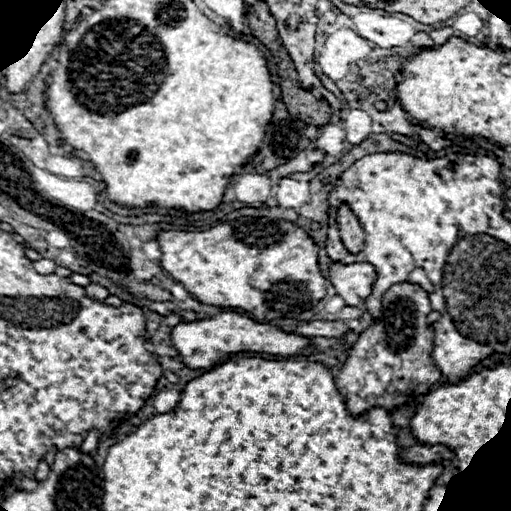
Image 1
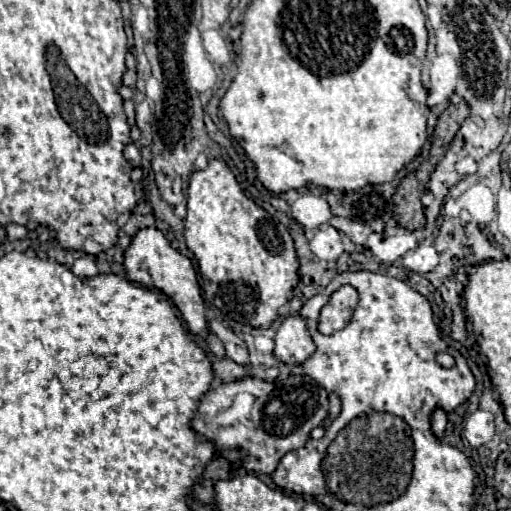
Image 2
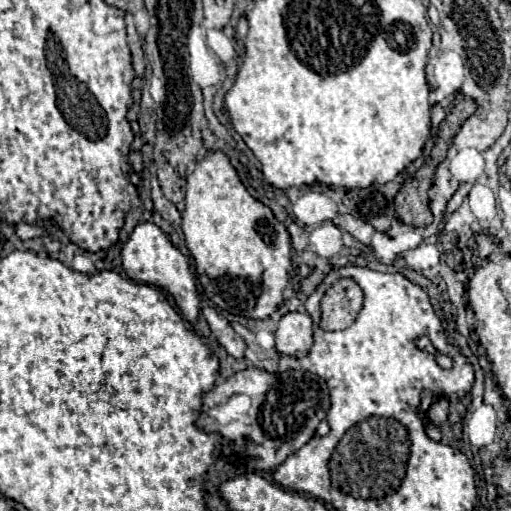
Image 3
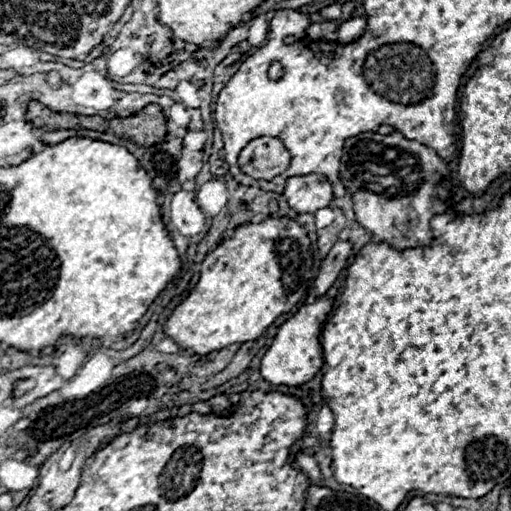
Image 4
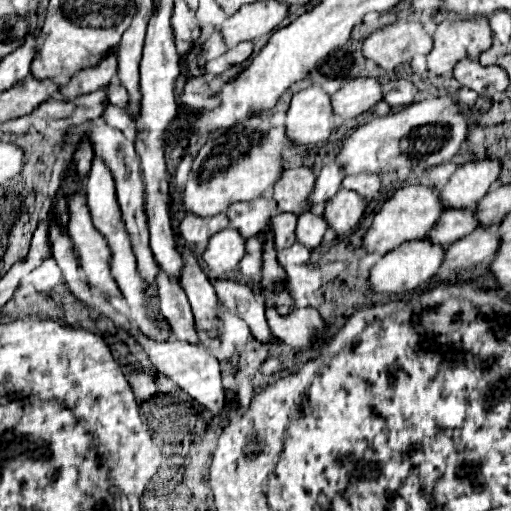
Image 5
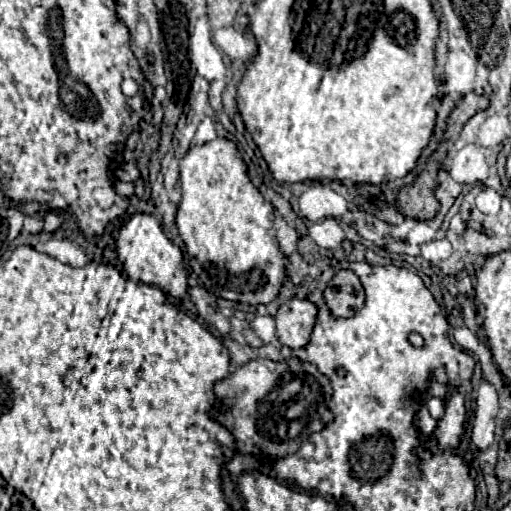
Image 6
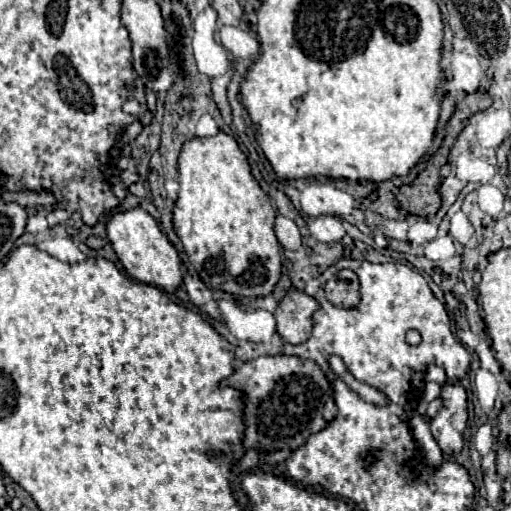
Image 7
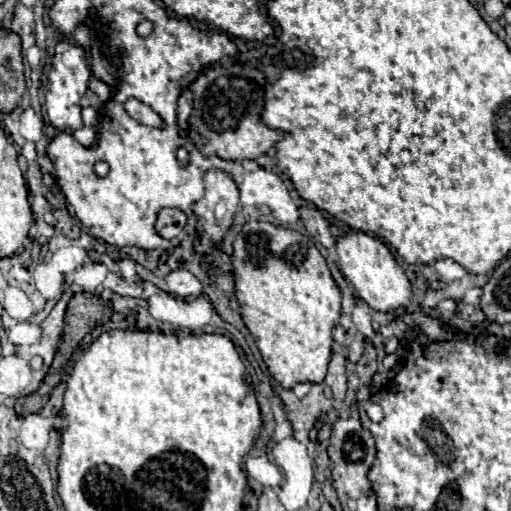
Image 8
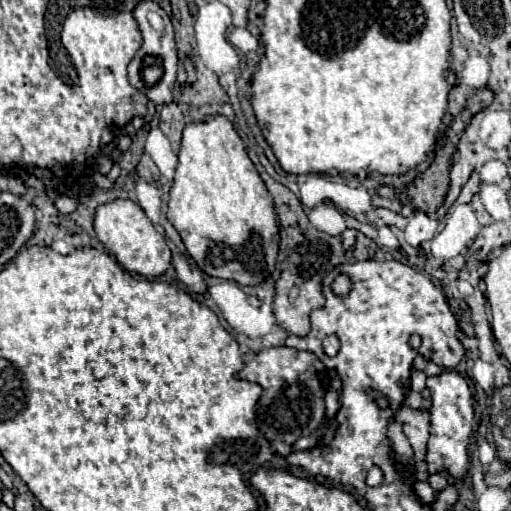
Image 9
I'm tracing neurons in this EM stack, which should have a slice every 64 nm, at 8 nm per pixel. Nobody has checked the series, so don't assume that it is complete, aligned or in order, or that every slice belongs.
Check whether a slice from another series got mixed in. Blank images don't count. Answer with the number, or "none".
5

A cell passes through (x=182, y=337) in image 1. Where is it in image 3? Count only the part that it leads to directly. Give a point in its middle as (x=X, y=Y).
(x=149, y=258)

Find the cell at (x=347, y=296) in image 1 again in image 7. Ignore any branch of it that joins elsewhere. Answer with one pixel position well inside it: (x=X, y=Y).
(x=295, y=312)

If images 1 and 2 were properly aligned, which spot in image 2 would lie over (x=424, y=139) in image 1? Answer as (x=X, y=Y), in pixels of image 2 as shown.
(x=450, y=321)

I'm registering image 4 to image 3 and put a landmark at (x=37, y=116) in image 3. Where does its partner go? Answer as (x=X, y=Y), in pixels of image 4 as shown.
(x=206, y=510)

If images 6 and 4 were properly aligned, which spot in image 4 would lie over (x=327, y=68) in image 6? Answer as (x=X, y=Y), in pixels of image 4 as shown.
(x=55, y=258)

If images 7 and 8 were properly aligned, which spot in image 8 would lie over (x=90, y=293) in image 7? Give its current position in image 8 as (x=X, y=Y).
(x=422, y=223)

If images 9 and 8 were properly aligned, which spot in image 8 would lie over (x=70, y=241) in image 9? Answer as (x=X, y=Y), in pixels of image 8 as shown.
(x=440, y=276)

